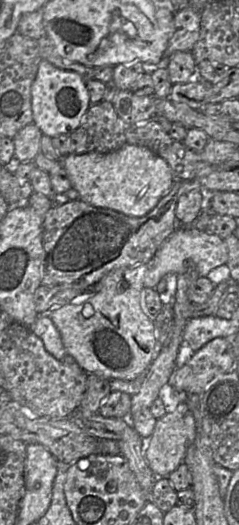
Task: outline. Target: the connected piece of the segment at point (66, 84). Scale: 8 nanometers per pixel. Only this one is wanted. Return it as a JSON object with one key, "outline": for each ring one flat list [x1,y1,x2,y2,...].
{"outline":[[41,60,36,77,31,86,31,106,33,124,43,135,51,138,71,134,91,106,86,81,77,72,60,69,47,60]]}

